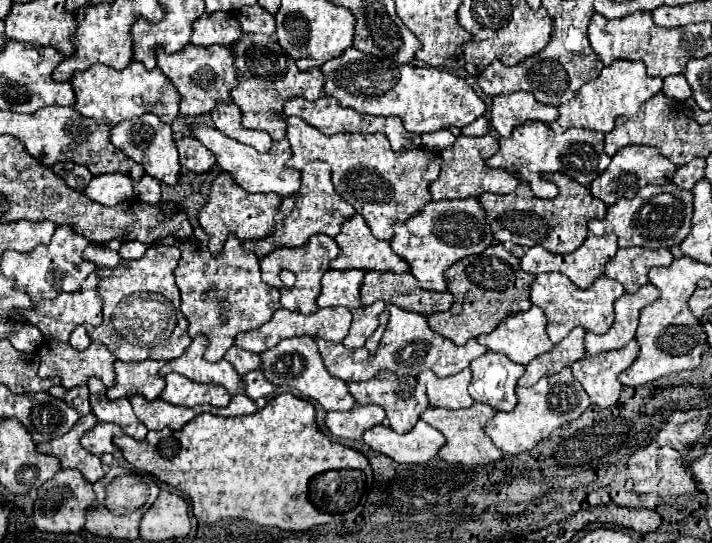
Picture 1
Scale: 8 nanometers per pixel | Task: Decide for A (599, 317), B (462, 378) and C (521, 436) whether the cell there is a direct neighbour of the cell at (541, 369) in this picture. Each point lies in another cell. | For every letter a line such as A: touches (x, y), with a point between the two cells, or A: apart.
A: touches (571, 331)
B: apart
C: touches (543, 377)

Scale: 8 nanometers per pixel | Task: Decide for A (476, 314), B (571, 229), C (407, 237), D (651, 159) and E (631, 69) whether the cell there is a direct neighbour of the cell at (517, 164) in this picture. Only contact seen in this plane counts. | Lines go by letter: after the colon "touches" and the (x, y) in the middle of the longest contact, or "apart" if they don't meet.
A: apart
B: touches (554, 183)
C: apart
D: touches (602, 172)
E: touches (585, 128)

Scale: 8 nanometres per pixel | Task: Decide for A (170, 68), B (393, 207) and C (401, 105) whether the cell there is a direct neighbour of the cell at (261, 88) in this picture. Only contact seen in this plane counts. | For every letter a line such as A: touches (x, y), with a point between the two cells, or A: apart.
A: touches (236, 73)
B: touches (286, 124)
C: touches (323, 80)

